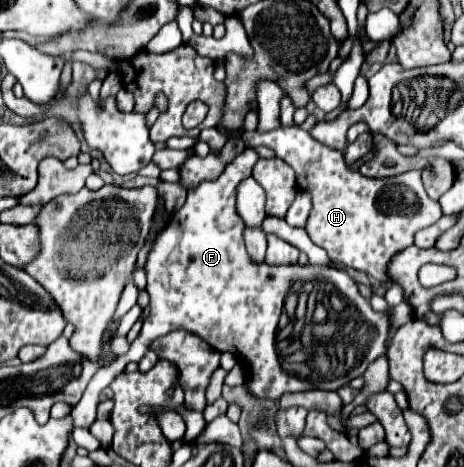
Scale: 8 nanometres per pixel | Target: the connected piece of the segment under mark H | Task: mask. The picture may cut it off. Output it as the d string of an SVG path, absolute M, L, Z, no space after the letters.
M292 125L268 133L244 131L244 143L250 147L266 145L276 151L276 157L286 161L296 171L298 189L312 193L312 211L306 223L310 239L328 251L334 263L368 273L378 281L388 281L386 265L390 257L412 245L414 235L434 225L442 217L438 201L430 199L422 185L422 171L406 171L386 179L370 179L360 171L348 169L344 153L322 147L308 131Z

